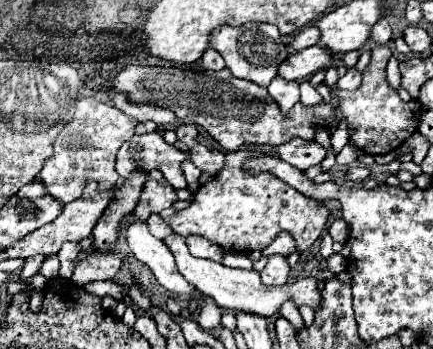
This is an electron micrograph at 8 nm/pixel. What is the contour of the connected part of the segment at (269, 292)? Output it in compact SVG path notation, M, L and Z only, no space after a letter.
M171 235L165 239L167 247L171 249L171 253L175 255L177 259L177 267L181 271L181 275L191 283L195 285L205 297L211 297L215 299L217 307L221 309L227 309L227 311L235 311L235 313L253 313L253 315L261 315L261 317L273 317L275 313L281 311L281 305L285 301L293 301L299 307L307 305L311 307L313 311L319 309L319 305L323 303L323 295L317 287L317 279L315 277L305 277L305 279L297 279L293 283L285 283L285 285L263 285L261 283L261 277L257 271L245 271L245 269L231 269L231 267L225 267L221 263L215 263L215 261L209 261L209 259L197 259L189 253L187 245L185 245L185 239L181 235Z

